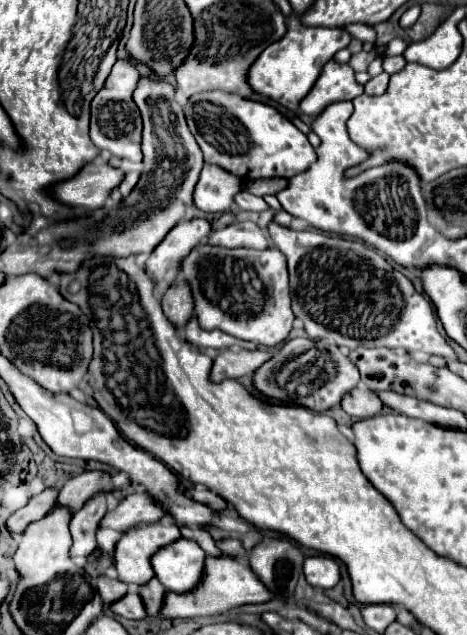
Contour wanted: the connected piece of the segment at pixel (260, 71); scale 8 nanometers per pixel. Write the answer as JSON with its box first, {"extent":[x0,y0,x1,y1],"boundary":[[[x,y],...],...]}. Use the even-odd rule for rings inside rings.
{"extent":[249,16,351,110],"boundary":[[[299,16],[287,18],[287,32],[281,40],[273,42],[255,60],[249,70],[249,84],[257,94],[273,98],[289,110],[297,110],[299,102],[313,88],[325,62],[329,62],[341,48],[349,46],[351,34],[345,28],[311,28],[303,26]]]}

